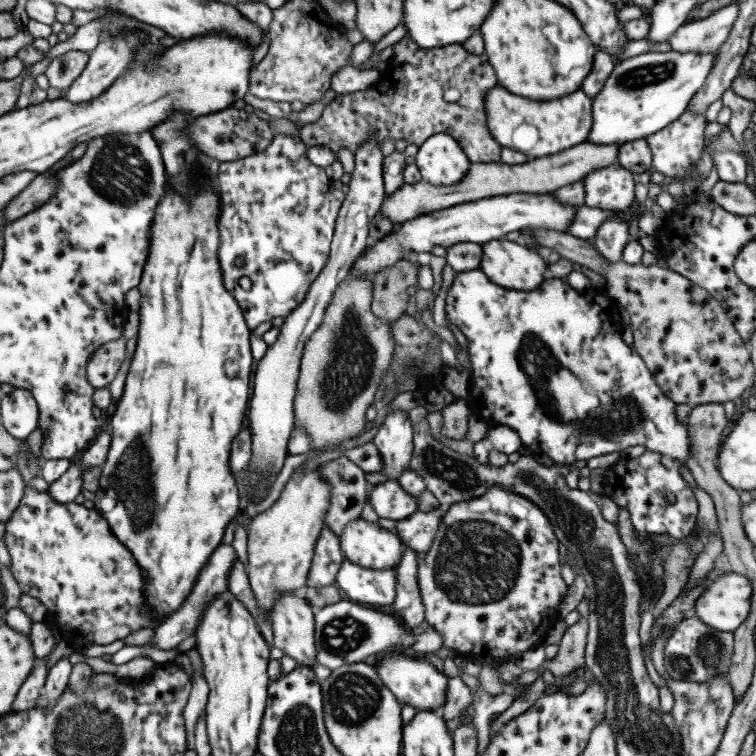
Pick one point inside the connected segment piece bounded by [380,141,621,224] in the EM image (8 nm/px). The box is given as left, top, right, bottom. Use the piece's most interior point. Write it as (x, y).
(541, 175)

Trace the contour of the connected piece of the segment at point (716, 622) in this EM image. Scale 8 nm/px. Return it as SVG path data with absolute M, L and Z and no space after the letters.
M724 572L698 597L694 616L710 628L733 633L748 618L752 595L751 580Z

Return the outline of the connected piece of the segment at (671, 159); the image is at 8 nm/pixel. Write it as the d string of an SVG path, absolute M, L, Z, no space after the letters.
M687 110L678 120L647 136L645 139L653 154L651 171L661 172L665 177L676 177L679 180L681 176L688 175L702 154L704 127L707 123L704 115Z

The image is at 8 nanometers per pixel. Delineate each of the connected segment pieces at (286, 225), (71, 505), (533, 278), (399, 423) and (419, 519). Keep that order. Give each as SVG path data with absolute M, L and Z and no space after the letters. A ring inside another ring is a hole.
M274 134L266 150L219 165L217 181L222 201L218 262L222 271L222 284L240 305L251 332L276 317L288 317L306 299L310 286L326 267L330 257L335 220L343 200L346 200L346 192L341 191L339 184L331 180L325 168L309 161L308 148L298 135ZM238 257L245 260L242 268L235 265ZM242 277L251 279L250 290L240 286Z
M24 487L18 508L5 524L3 536L11 556L9 569L23 594L38 598L53 611L59 626L75 637L77 644L110 644L127 638L141 628L155 629L162 620L151 617L145 601L144 579L134 555L109 529L108 521L96 508L88 509L75 501L56 503L47 491Z
M515 237L490 240L482 246L480 270L497 286L516 291L532 291L544 284L548 262L542 252L534 252Z
M388 411L382 425L373 438L383 460L382 473L388 480L397 478L409 470L409 462L413 453L413 426L407 411Z
M439 506L429 512L418 510L404 520L395 521L394 531L402 535L401 541L406 547L413 548L417 553L426 552L433 543L445 511L446 506Z

